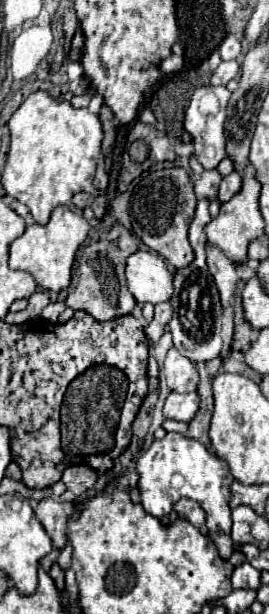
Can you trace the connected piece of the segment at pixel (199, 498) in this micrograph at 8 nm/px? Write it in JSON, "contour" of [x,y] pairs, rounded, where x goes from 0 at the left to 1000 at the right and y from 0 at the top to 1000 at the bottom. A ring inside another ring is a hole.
{"contour":[[[621,705],[606,715],[576,715],[569,725],[532,741],[517,741],[517,748],[509,748],[509,774],[517,774],[509,796],[524,803],[524,822],[554,839],[599,845],[599,842],[613,842],[621,836],[643,832],[643,826],[651,826],[651,819],[665,813],[680,813],[680,809],[725,813],[755,826],[755,832],[770,836],[777,875],[792,875],[792,884],[799,884],[814,904],[836,907],[836,910],[859,907],[866,881],[859,881],[859,826],[851,826],[851,816],[859,816],[859,787],[874,780],[866,780],[836,748],[822,748],[807,738],[770,731],[732,715],[703,715],[703,712],[673,708],[673,705]]]}

